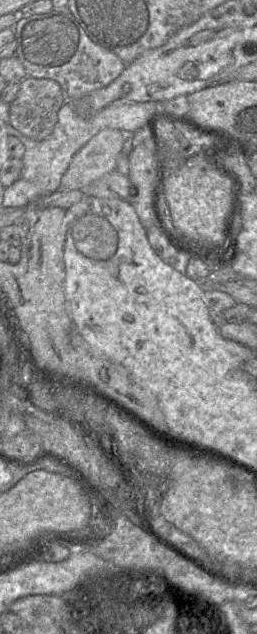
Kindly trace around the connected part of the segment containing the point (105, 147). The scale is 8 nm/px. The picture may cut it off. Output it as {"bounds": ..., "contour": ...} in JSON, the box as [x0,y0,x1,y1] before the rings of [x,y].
{"bounds":[58,129,126,191],"contour":[[[104,129],[93,136],[72,158],[58,191],[81,190],[103,175],[116,170],[126,134]]]}

